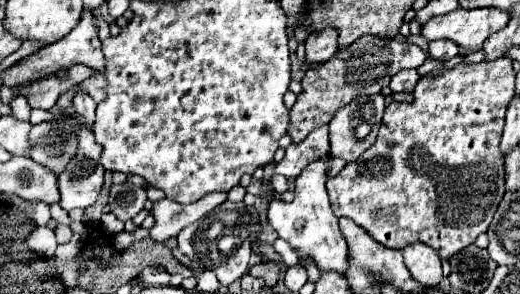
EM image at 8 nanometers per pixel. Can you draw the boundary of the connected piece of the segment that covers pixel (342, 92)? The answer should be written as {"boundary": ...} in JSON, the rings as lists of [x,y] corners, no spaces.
{"boundary":[[[363,36],[355,40],[347,50],[339,50],[327,62],[315,64],[305,72],[301,80],[303,90],[297,96],[295,106],[291,108],[291,122],[287,134],[295,144],[305,140],[311,130],[329,124],[331,114],[335,114],[335,110],[341,110],[355,98],[379,94],[379,90],[387,88],[391,76],[395,76],[399,70],[419,68],[425,58],[427,54],[419,46],[409,44],[405,40],[387,40],[379,36]]]}

